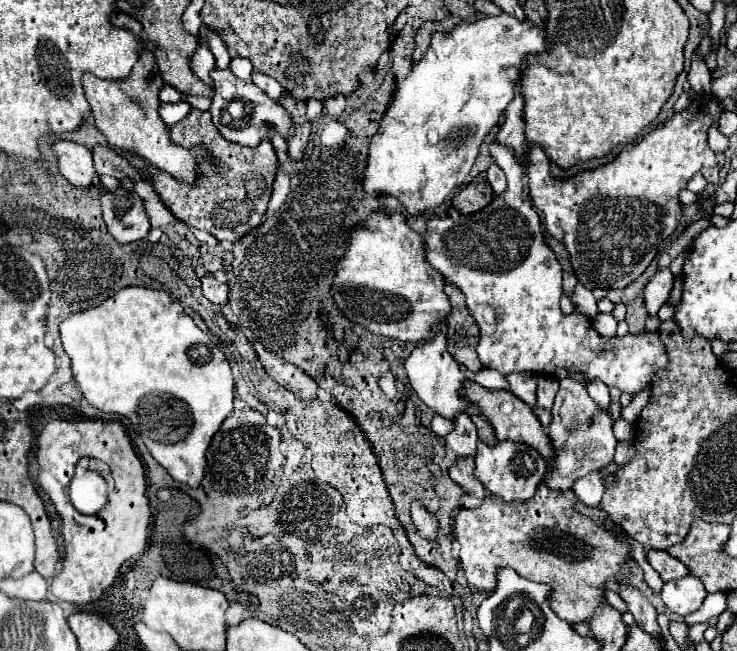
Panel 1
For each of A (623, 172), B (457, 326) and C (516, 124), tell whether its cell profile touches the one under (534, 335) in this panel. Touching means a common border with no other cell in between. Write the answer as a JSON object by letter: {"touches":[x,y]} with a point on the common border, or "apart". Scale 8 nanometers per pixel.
{"A":{"touches":[538,212]},"B":{"touches":[472,318]},"C":{"touches":[512,148]}}

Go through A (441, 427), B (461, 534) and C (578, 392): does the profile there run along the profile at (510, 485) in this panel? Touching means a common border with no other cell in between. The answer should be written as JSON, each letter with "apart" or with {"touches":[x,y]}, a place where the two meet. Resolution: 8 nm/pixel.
{"A":"apart","B":{"touches":[515,501]},"C":{"touches":[547,470]}}

